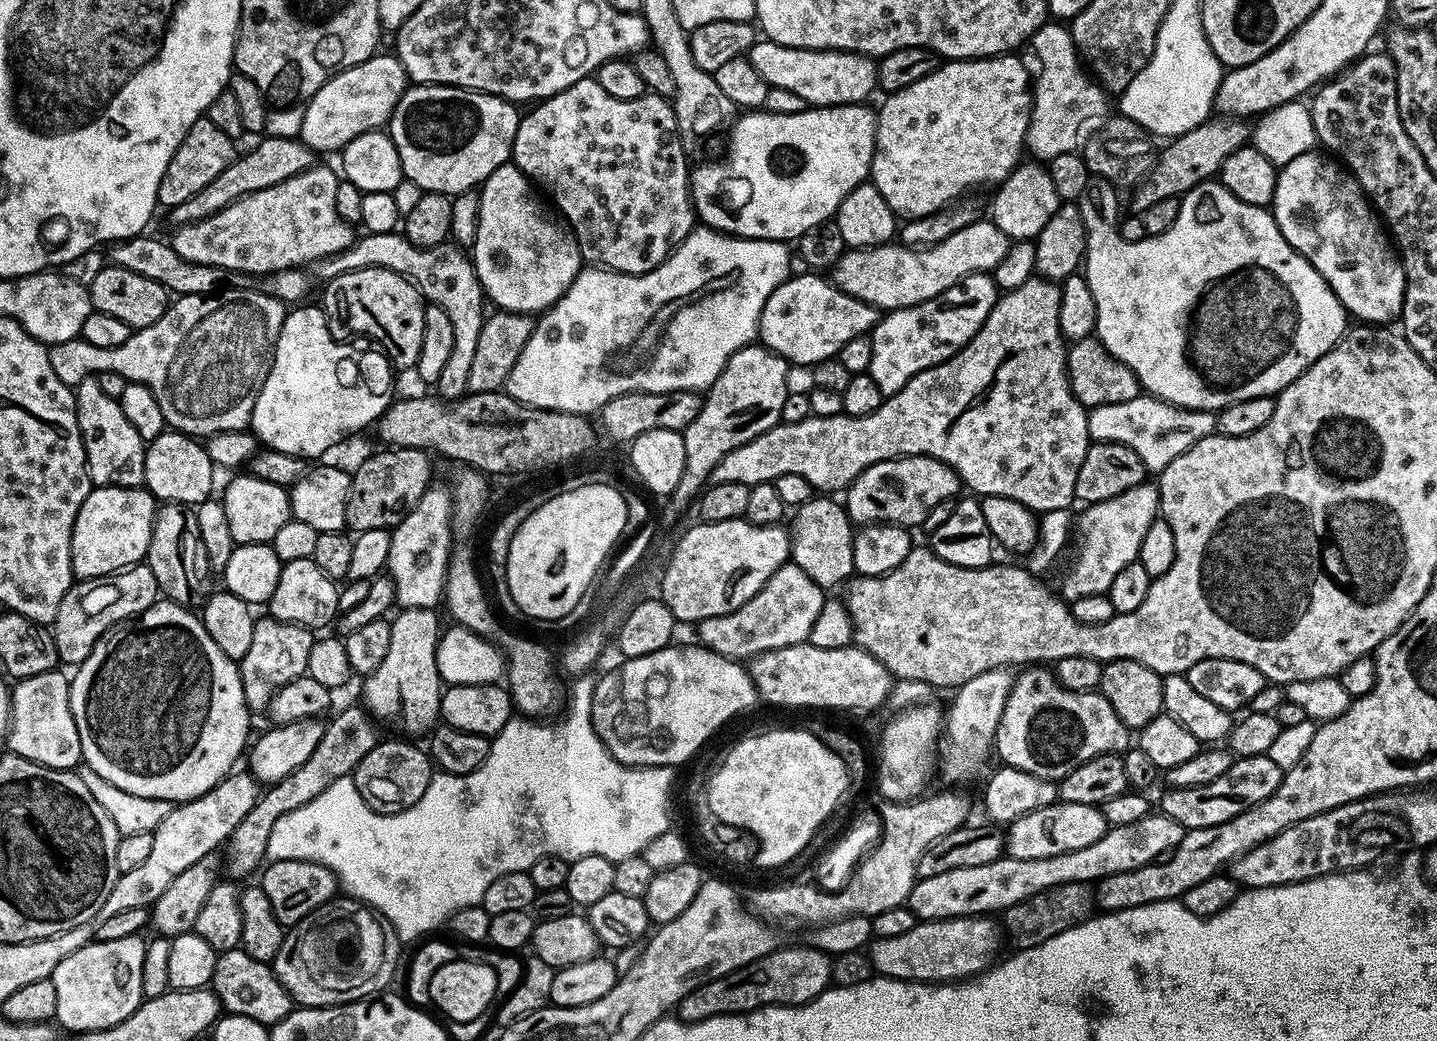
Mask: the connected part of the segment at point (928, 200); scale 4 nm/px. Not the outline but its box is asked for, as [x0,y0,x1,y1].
[870,55,1032,220]

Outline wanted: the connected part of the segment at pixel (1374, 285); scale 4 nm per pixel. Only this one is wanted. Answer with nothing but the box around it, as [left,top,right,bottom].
[1270,150,1406,326]

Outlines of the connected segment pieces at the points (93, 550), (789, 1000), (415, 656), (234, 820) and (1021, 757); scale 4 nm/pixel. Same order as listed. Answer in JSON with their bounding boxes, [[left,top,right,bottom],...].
[[72,488,158,581],[678,946,832,1024],[362,608,442,733],[96,770,261,920],[994,666,1130,782]]

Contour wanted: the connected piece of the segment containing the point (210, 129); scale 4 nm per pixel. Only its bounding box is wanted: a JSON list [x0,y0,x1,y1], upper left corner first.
[157,118,237,210]

